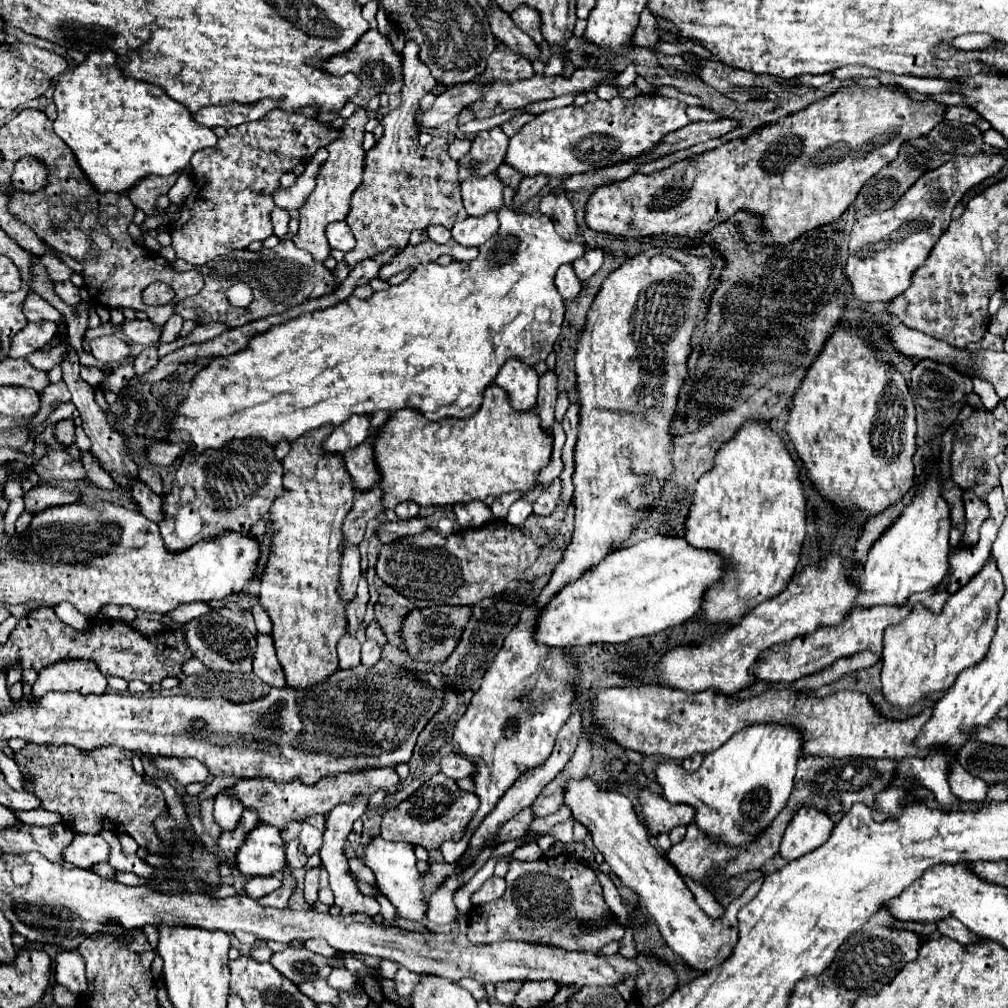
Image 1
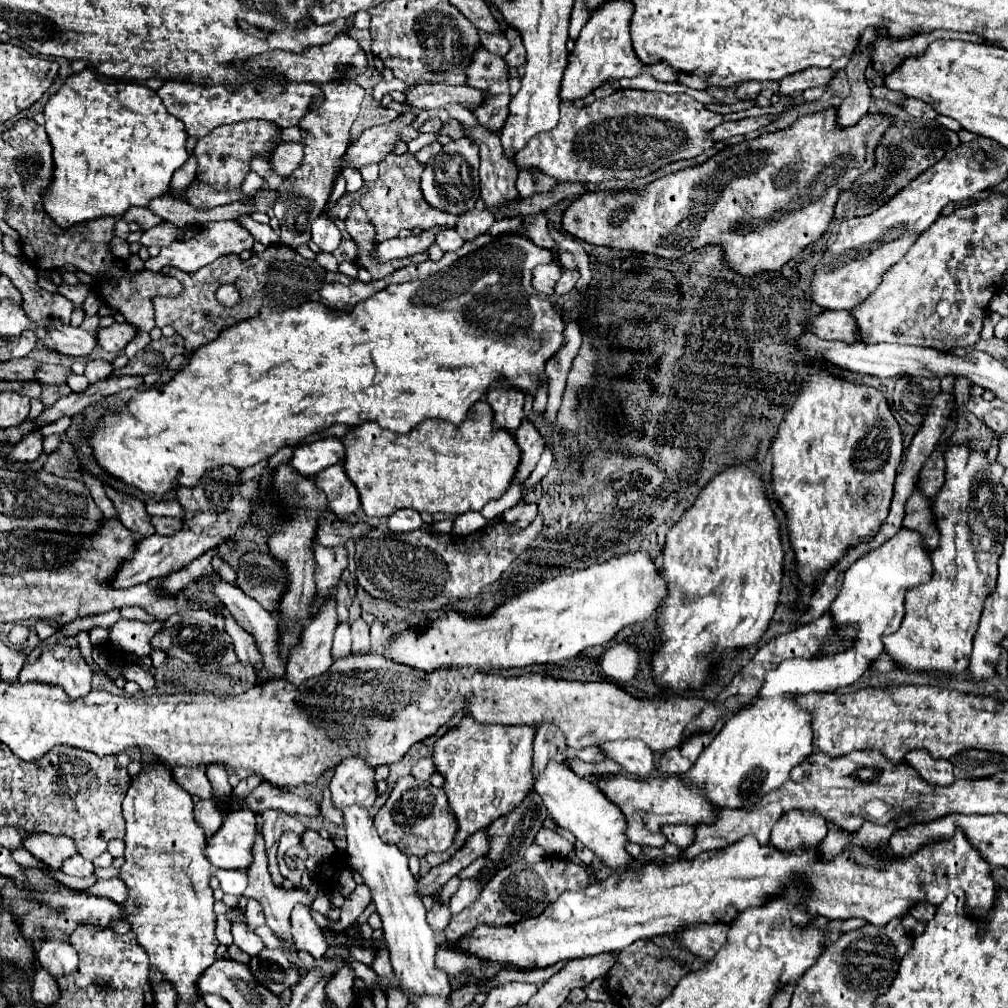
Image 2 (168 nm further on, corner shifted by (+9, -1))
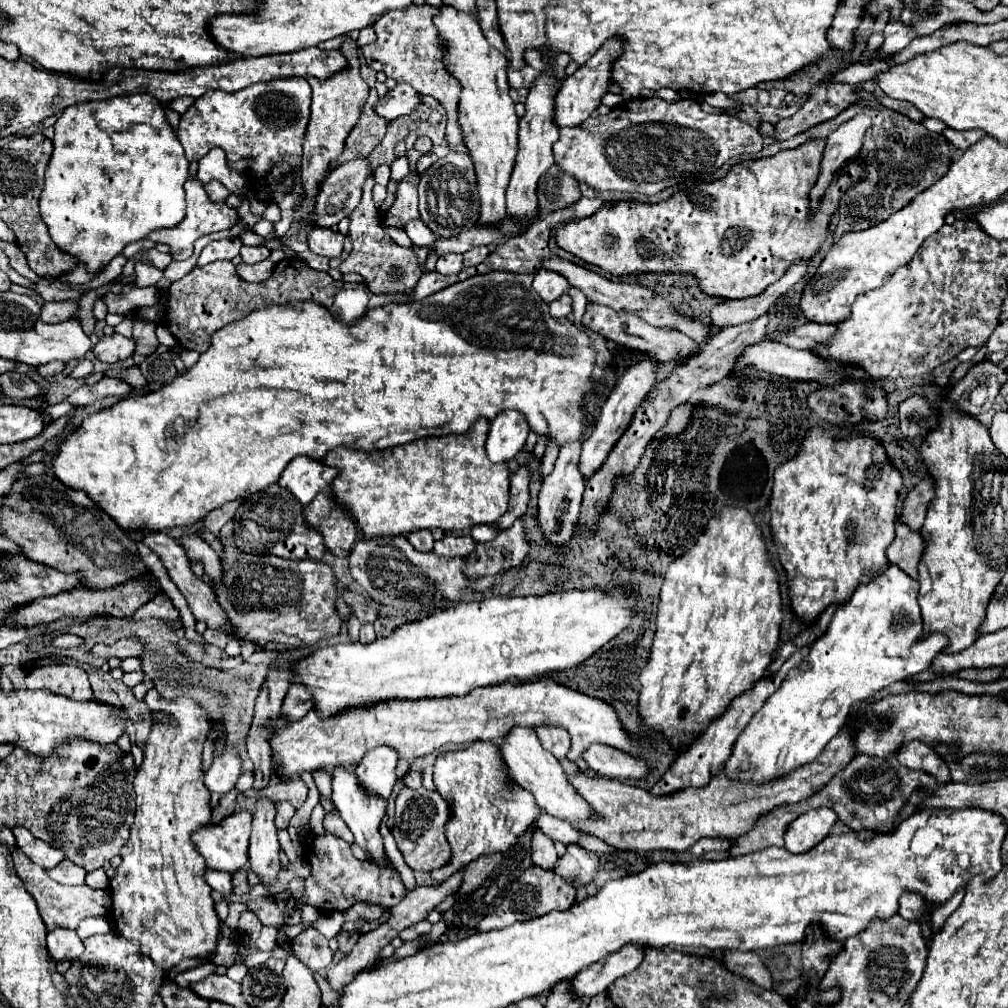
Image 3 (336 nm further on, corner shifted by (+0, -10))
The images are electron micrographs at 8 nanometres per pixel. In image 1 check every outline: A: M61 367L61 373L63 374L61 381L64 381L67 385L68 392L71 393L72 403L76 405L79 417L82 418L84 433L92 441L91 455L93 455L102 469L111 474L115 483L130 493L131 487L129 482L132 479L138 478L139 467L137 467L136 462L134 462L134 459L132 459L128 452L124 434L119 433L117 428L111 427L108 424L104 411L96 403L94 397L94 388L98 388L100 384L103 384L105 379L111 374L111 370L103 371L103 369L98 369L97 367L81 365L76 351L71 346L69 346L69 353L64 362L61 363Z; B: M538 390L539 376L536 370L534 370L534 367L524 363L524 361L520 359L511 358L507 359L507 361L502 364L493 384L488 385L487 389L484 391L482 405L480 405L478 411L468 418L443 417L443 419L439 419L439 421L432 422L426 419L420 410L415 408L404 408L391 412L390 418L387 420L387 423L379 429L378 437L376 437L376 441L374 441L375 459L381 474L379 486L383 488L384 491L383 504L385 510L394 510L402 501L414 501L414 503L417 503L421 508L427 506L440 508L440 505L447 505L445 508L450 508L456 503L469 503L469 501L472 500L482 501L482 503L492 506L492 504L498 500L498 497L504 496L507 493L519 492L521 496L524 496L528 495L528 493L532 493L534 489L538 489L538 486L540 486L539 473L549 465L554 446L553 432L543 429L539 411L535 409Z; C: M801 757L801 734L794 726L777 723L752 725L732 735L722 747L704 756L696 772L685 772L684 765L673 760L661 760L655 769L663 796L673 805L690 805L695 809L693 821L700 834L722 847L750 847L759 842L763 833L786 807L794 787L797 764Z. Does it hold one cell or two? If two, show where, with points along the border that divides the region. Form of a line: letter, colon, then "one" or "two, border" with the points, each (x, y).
A: two, border (81, 365), (79, 376), (94, 387)
B: two, border (493, 384), (495, 383), (508, 395), (509, 402), (516, 409), (534, 408)
C: one

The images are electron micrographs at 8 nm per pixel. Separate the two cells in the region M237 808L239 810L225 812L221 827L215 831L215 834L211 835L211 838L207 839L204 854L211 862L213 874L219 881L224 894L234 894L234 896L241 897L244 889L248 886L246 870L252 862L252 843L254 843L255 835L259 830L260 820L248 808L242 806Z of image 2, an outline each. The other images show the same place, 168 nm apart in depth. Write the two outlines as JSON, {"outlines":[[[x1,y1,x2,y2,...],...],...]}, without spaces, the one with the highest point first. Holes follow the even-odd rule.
{"outlines":[[[242,806,237,808,239,810,225,812,221,827,211,835,211,838,207,839,204,854,213,868,246,871,247,867,251,865,252,843,254,843,255,835,259,830,260,820,248,808]],[[213,868,213,874,219,881,224,894,234,894,234,896,241,897,244,889,248,886,246,871]]]}

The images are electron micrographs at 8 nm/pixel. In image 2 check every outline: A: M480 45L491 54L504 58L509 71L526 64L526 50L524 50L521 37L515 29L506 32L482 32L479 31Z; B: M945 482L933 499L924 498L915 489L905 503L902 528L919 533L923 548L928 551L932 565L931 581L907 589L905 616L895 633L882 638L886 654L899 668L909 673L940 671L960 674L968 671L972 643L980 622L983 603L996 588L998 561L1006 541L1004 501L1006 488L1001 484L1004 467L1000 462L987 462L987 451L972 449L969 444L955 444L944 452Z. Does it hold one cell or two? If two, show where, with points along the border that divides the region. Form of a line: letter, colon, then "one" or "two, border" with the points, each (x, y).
A: two, border (504, 32), (509, 45), (504, 57)
B: two, border (932, 499), (930, 508), (934, 516), (938, 542), (933, 549), (928, 551)

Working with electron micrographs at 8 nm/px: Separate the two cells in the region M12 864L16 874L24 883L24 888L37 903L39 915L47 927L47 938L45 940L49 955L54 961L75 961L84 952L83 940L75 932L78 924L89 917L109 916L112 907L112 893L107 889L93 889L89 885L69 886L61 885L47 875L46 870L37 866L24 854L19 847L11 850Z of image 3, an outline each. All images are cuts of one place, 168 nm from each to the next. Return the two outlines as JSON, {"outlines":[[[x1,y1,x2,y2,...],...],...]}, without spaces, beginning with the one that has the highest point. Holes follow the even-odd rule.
{"outlines":[[[17,846,11,850,11,858,16,874,24,883,24,888,36,900,39,915,42,916,47,932,61,928,76,930,83,919,110,915,112,893,109,888,93,889,87,884,83,886,61,885,57,881,53,881,45,869,33,863,28,855]],[[55,929,47,932,45,940,49,955,54,961,75,961,84,952,83,940,75,930]]]}

